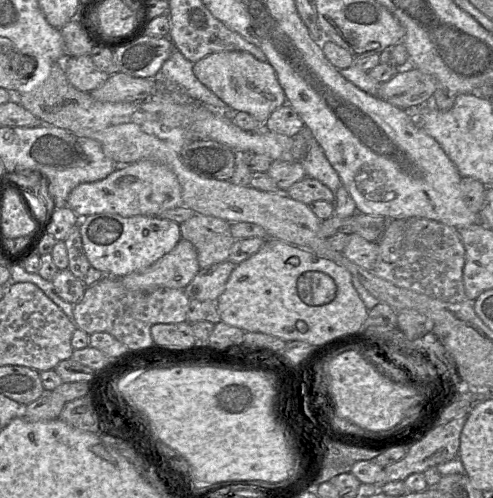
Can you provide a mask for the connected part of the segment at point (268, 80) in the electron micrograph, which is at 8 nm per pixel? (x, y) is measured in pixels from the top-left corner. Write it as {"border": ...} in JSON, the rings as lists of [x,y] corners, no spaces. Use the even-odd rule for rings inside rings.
{"border":[[[223,51],[193,63],[195,77],[232,111],[245,112],[264,125],[270,114],[286,104],[286,96],[274,68],[248,52]]]}

